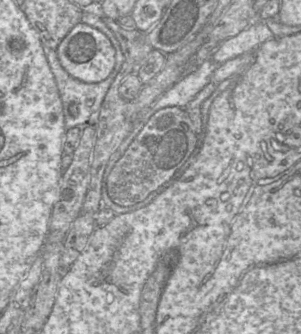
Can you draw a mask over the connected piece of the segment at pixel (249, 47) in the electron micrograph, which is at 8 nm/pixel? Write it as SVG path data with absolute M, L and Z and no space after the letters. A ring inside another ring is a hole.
M256 18L238 35L221 42L212 60L222 64L247 52L255 51L274 36L266 21Z

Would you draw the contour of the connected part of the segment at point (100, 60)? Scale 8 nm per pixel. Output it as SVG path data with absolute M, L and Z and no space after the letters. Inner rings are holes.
M83 22L75 25L56 49L61 66L85 83L105 80L115 67L115 49L101 31Z

